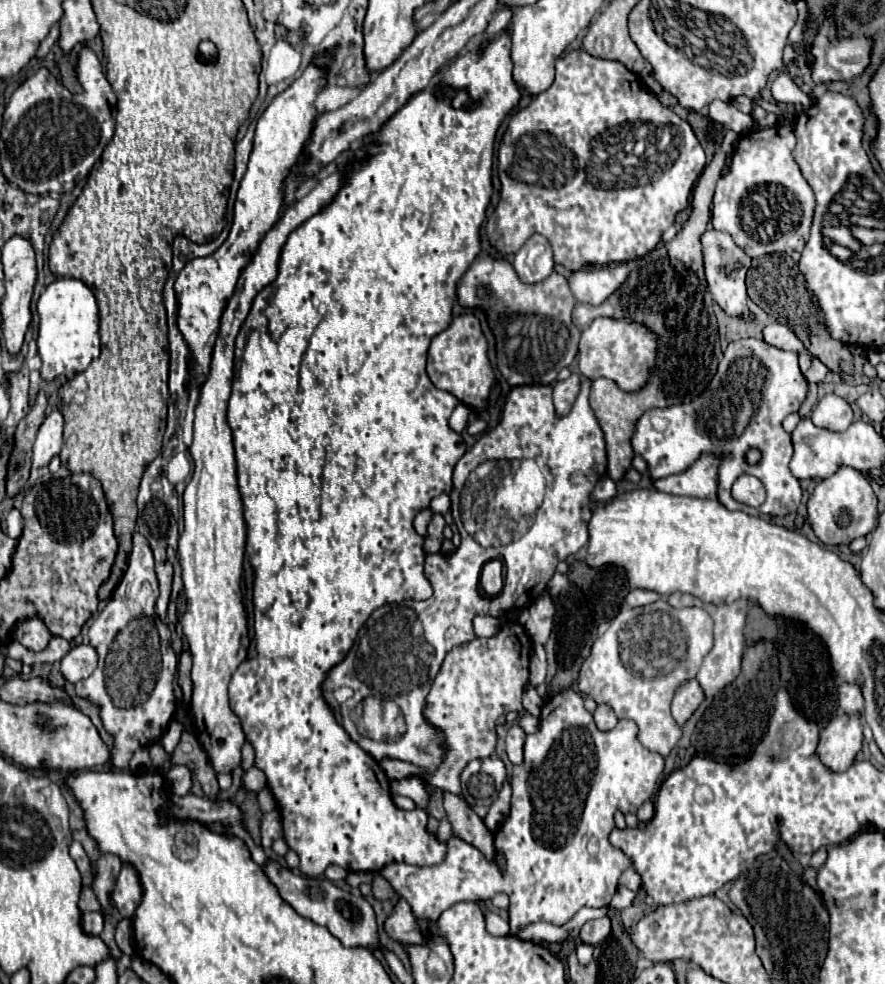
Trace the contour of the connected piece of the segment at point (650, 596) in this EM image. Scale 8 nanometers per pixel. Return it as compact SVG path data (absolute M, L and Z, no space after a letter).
M630 590L630 594L626 596L626 604L628 606L646 606L650 602L656 602L660 596L652 590Z

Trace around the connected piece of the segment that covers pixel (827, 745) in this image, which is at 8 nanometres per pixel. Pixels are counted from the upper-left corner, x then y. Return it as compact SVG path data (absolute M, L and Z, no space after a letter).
M838 714L832 722L820 732L818 758L820 762L834 770L848 770L860 752L862 746L862 726L858 716Z

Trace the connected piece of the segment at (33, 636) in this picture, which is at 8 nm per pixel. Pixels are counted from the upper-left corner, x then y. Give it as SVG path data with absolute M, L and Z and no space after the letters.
M34 616L34 618L24 618L22 622L16 622L12 638L18 640L28 650L40 652L40 650L46 648L46 644L52 638L52 634L46 628L46 624L38 616Z

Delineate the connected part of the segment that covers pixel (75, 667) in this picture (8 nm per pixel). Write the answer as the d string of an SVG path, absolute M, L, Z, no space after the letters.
M78 644L62 658L62 674L68 682L76 684L78 680L90 676L96 670L98 652L90 644Z

